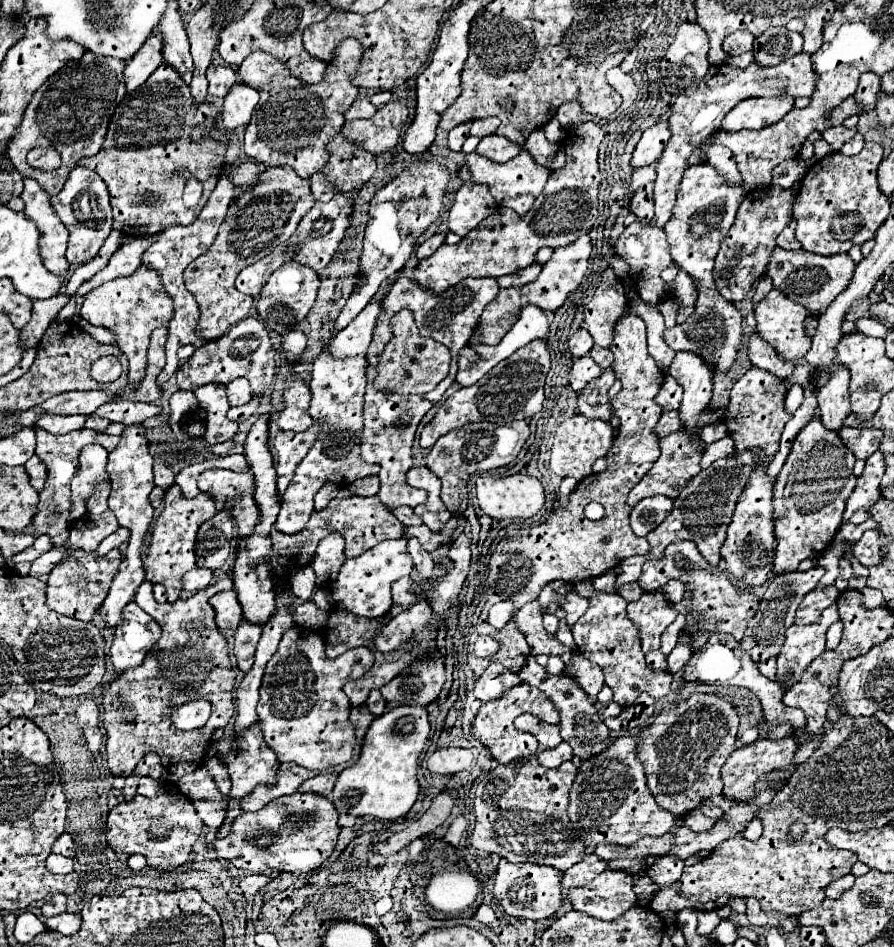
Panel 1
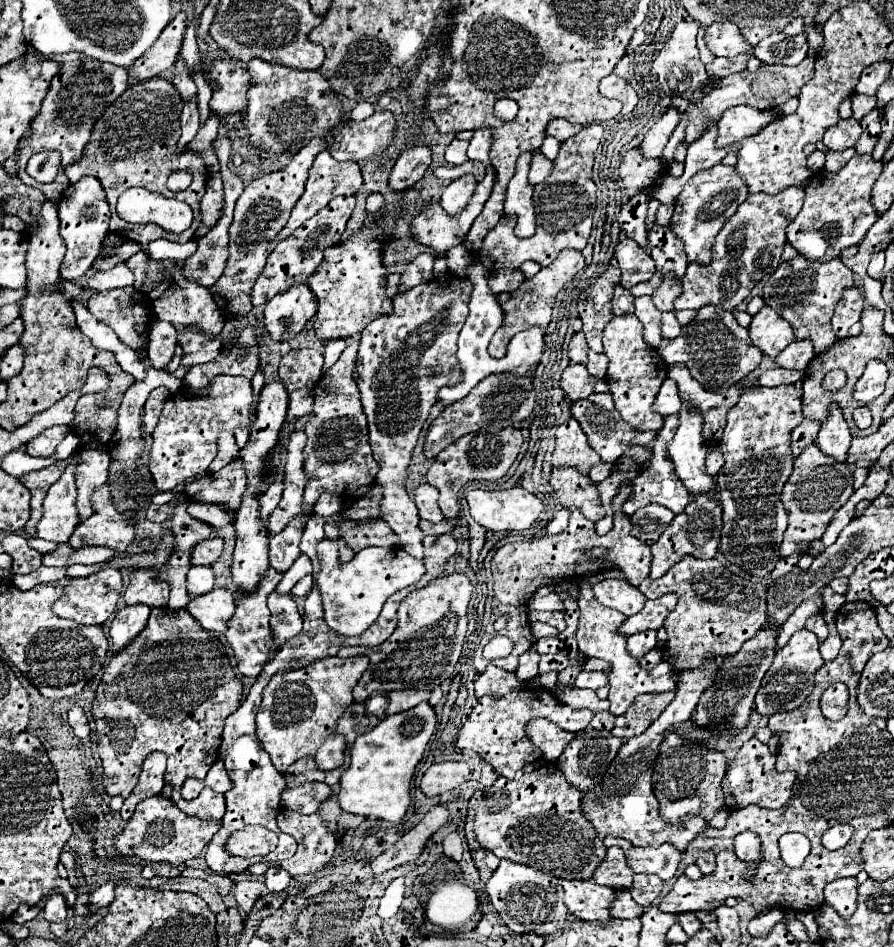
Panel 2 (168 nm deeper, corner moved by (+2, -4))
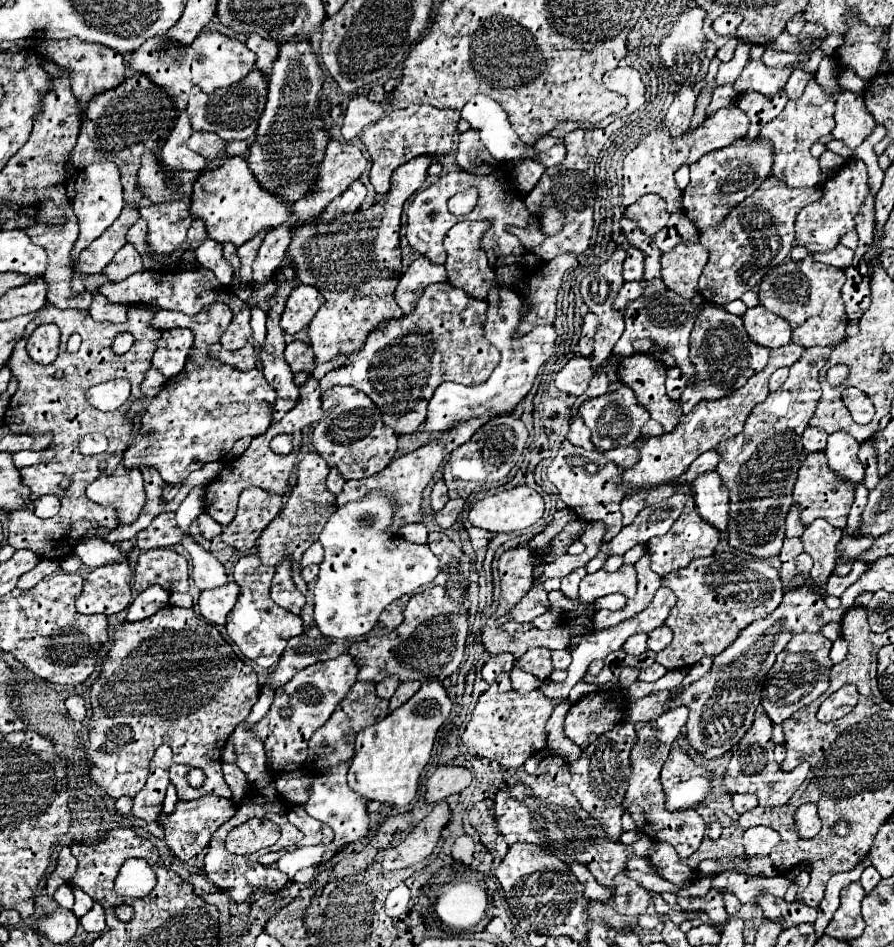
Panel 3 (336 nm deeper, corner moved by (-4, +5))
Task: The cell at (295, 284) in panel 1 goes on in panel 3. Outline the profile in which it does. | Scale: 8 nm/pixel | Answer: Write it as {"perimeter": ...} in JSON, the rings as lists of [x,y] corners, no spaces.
{"perimeter":[[[297,285],[285,305],[285,311],[281,315],[281,329],[289,335],[299,333],[309,325],[309,321],[315,317],[317,309],[325,303],[323,295],[309,285]]]}

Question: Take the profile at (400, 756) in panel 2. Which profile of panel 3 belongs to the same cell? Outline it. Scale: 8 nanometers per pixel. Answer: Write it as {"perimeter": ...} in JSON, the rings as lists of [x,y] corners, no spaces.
{"perimeter":[[[427,681],[421,689],[399,709],[389,713],[383,721],[369,729],[363,729],[355,741],[355,757],[349,767],[349,787],[369,801],[381,801],[389,805],[409,805],[419,787],[423,767],[431,757],[437,729],[451,713],[451,699],[439,681]]]}

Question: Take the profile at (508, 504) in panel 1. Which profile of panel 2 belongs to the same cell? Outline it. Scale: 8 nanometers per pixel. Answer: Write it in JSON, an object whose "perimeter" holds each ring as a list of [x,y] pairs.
{"perimeter":[[[521,486],[507,488],[507,490],[471,490],[467,494],[467,502],[475,522],[481,524],[485,530],[493,530],[493,532],[527,530],[543,510],[543,502]]]}

